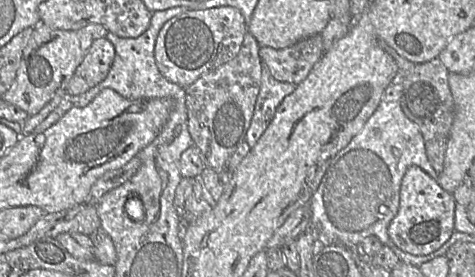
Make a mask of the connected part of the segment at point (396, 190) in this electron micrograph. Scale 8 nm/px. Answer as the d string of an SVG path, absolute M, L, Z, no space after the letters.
M397 72L361 131L327 162L325 172L307 204L311 229L319 242L323 245L351 247L357 246L367 237L375 236L384 245L392 247L387 230L399 210L401 182L411 166L420 167L433 179L437 179L440 174L433 169L427 158L424 139L418 125L408 119L402 110L401 85Z

